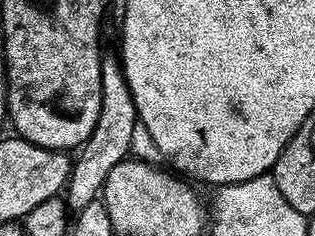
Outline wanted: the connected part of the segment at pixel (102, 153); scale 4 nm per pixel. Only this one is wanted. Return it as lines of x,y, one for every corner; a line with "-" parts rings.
104,54
101,58
101,113
97,113
97,125
93,125
93,133
74,156
71,176
65,188
65,202
72,212
77,213
85,209
85,205
100,198
105,177
109,177
113,165
131,155
133,129
138,126
137,105
123,72
123,60
118,54

